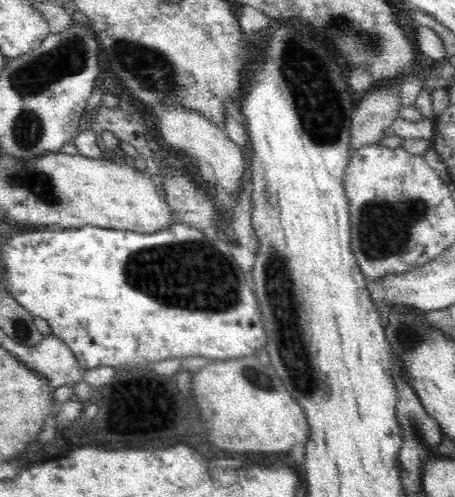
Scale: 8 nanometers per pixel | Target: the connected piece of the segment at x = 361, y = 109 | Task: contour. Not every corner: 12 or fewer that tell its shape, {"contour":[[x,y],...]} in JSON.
{"contour":[[399,82],[364,95],[352,118],[350,158],[379,143],[402,107]]}

